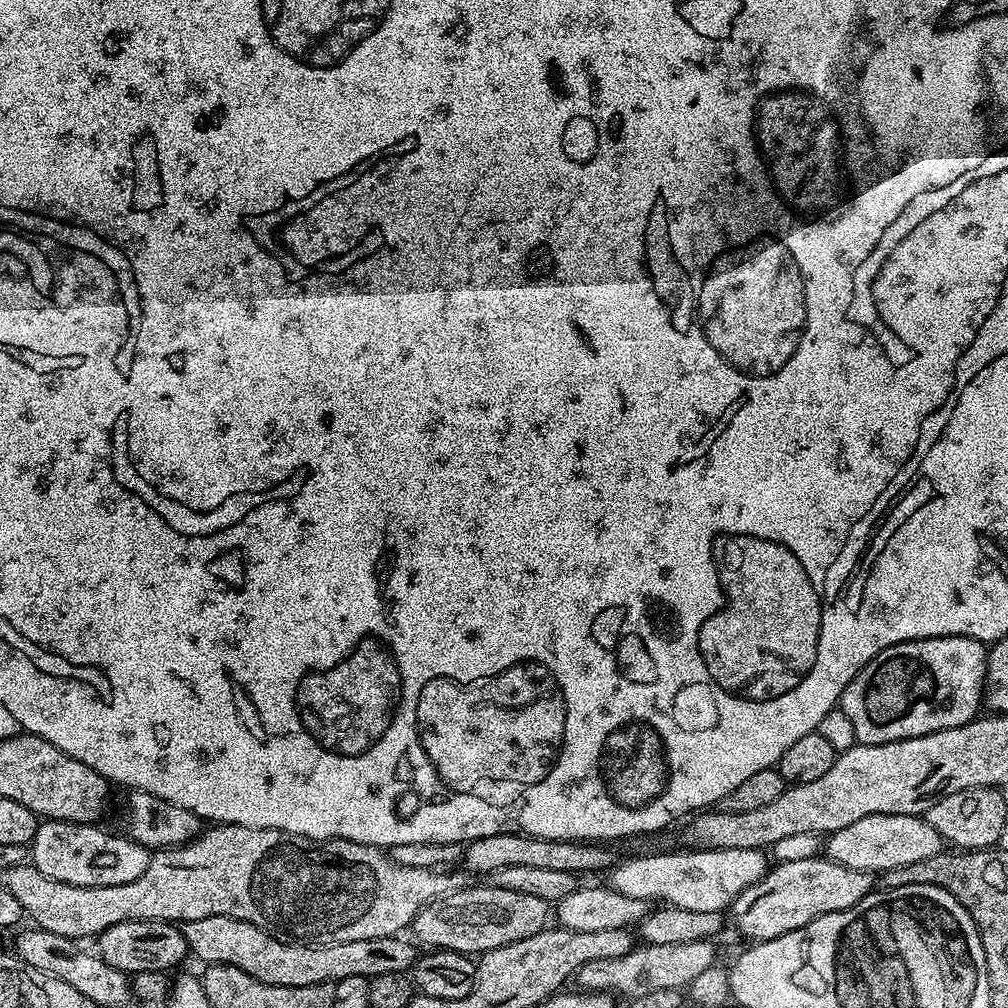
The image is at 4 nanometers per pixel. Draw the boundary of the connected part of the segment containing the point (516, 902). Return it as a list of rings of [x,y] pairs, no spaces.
[[[469,886],[421,908],[419,914],[412,919],[410,928],[416,931],[415,939],[421,945],[428,944],[424,946],[429,949],[483,954],[498,946],[513,944],[543,932],[549,923],[548,916],[550,920],[550,906],[542,898],[518,894],[518,890]]]

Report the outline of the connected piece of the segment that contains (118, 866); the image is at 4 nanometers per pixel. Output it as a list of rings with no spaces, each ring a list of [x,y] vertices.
[[[44,820],[30,845],[30,863],[46,878],[74,886],[122,886],[142,878],[150,859],[149,849],[123,834],[103,832],[96,824],[72,824],[69,820]]]

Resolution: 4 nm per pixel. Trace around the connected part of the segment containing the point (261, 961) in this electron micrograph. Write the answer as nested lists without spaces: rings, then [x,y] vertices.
[[[229,916],[185,920],[182,931],[189,953],[205,960],[205,965],[228,964],[232,968],[241,968],[250,974],[250,978],[270,986],[318,986],[335,984],[342,978],[407,973],[418,959],[417,945],[411,939],[403,940],[405,937],[400,934],[386,938],[362,938],[362,942],[297,944],[290,940],[280,940],[250,922]]]

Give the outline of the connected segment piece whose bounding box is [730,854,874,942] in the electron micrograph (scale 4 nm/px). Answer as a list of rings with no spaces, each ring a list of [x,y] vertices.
[[[824,854],[814,858],[801,858],[799,862],[779,862],[769,867],[767,874],[754,882],[752,888],[738,894],[738,898],[730,905],[730,924],[748,942],[773,940],[814,922],[814,918],[822,914],[841,912],[854,906],[873,891],[872,880],[873,873],[850,870],[850,866],[842,866]]]

